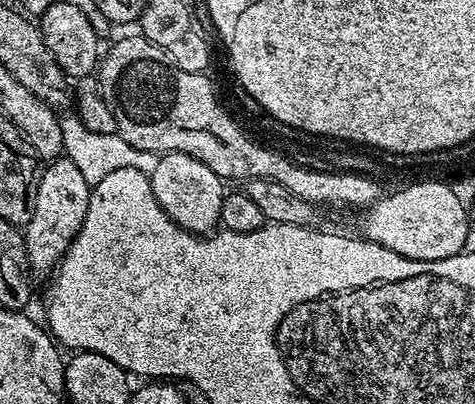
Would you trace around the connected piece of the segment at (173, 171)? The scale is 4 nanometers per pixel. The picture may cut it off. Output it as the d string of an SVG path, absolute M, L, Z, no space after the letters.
M164 154L159 157L156 168L148 177L160 208L181 230L206 236L219 229L224 182L216 172L212 172L212 168L208 168L208 164L187 154Z

